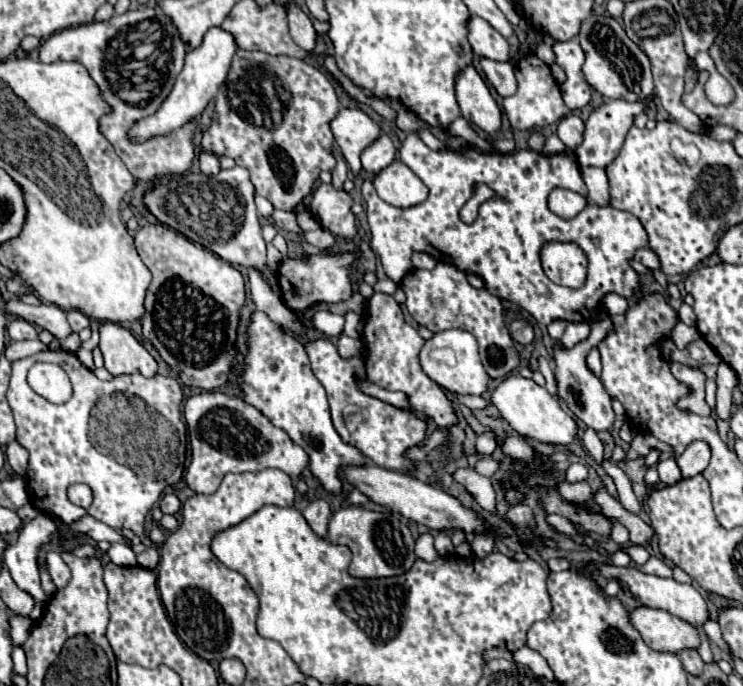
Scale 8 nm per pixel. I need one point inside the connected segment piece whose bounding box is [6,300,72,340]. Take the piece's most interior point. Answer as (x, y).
(47, 316)

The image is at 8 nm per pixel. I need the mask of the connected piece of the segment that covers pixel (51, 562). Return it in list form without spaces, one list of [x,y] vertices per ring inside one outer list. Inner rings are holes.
[[[50,550],[50,552],[46,554],[46,568],[48,568],[54,584],[62,590],[62,588],[68,584],[68,580],[70,580],[70,568],[64,564],[64,560],[60,558],[58,552]]]

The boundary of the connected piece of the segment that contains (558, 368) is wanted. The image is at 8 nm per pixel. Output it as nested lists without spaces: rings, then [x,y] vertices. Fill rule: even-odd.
[[[594,322],[592,324],[592,332],[588,336],[588,340],[578,342],[572,348],[562,348],[562,346],[554,346],[554,376],[556,376],[556,386],[558,386],[558,396],[566,402],[568,410],[580,418],[588,428],[594,428],[596,432],[600,430],[610,430],[614,424],[614,410],[612,410],[612,398],[608,396],[608,392],[604,390],[604,384],[600,382],[600,378],[590,372],[588,364],[586,364],[586,356],[590,352],[592,346],[596,346],[608,332],[612,330],[612,322]]]

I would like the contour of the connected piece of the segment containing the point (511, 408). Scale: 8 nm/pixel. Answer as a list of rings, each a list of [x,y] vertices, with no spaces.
[[[518,374],[504,378],[504,382],[498,384],[496,390],[492,392],[492,402],[500,410],[502,418],[524,438],[556,446],[568,446],[578,434],[574,418],[562,410],[558,400],[546,388],[538,386],[530,378],[522,378]]]

